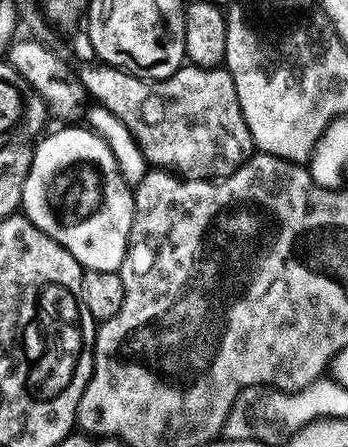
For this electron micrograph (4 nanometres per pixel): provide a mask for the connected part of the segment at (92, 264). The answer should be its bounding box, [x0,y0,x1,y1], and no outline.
[21,126,134,271]

